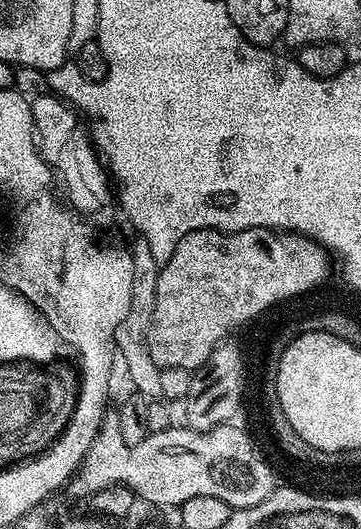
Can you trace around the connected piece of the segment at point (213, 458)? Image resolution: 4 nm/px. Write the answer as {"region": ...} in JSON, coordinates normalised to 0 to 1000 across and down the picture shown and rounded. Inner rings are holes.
{"region":[[[296,777],[266,830],[227,860],[227,881],[191,904],[188,926],[205,940],[247,943],[291,922],[338,917],[360,924],[385,949],[407,947],[416,955],[499,958],[543,936],[590,936],[596,943],[620,943],[640,964],[684,962],[742,943],[765,911],[701,830],[651,803],[598,805],[582,817],[474,807],[416,819],[374,841],[349,841],[343,830],[332,830],[324,779]]]}

